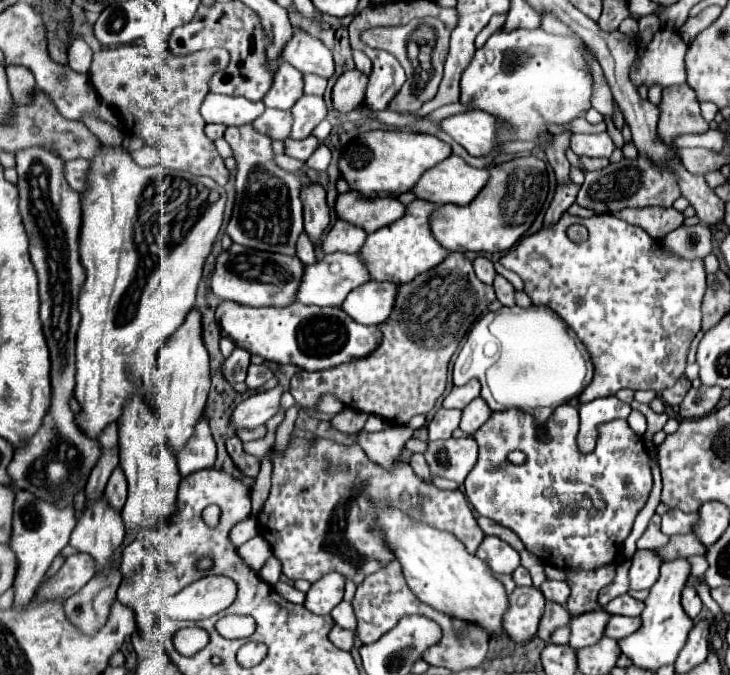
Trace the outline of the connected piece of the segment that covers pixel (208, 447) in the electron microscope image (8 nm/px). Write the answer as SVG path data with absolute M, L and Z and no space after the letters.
M202 413L202 417L198 419L198 425L194 425L194 437L188 441L186 449L182 449L176 461L182 477L188 477L190 473L200 469L210 469L214 465L216 443L212 439L206 413Z

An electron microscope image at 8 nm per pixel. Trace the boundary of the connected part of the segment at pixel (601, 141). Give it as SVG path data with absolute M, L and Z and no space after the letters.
M576 133L570 139L570 149L580 157L610 157L614 151L614 143L608 133Z

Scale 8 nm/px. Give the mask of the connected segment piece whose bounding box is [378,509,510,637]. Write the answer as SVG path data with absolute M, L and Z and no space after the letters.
M382 509L378 513L378 523L386 533L390 549L402 563L408 587L416 593L418 599L440 613L486 629L490 637L506 633L502 619L510 607L508 593L482 559L466 553L464 545L454 535L438 531L426 523L416 523L398 509Z

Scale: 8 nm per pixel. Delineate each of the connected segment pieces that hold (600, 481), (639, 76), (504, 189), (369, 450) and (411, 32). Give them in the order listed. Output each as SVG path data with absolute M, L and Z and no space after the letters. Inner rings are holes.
M560 405L546 423L548 439L538 441L534 435L534 419L520 409L494 411L492 417L474 433L480 455L474 469L468 473L464 487L466 497L478 515L484 515L508 529L512 529L524 547L534 553L542 563L550 563L560 569L596 569L608 565L622 553L624 539L630 535L632 525L640 509L646 505L652 491L652 469L644 441L630 429L626 419L614 419L598 425L596 449L588 455L576 447L576 435L580 429L578 409L572 405ZM522 451L526 461L514 465L508 461L508 453Z
M660 29L644 51L640 65L630 71L630 79L634 85L646 83L648 87L654 83L660 83L662 87L684 85L684 55L686 43L682 41L680 33L674 29Z
M534 155L524 157L512 157L506 161L500 161L488 169L490 181L486 181L482 193L470 205L440 205L430 215L430 231L438 239L438 243L448 251L460 251L460 253L494 253L494 251L508 251L532 225L536 215L540 213L546 195L548 195L548 173L542 159Z
M390 425L390 429L382 429L378 433L358 431L358 445L364 453L378 465L390 469L396 459L400 459L400 449L414 435L414 429Z
M414 19L406 25L392 27L390 35L366 35L366 31L362 31L360 39L364 45L368 45L372 49L384 49L384 51L392 53L406 69L406 83L396 93L394 101L390 101L390 105L388 105L390 111L408 115L408 113L418 111L426 101L434 99L440 79L442 79L442 69L444 69L444 61L448 55L448 43L450 43L450 29L446 29L446 25L442 21Z

